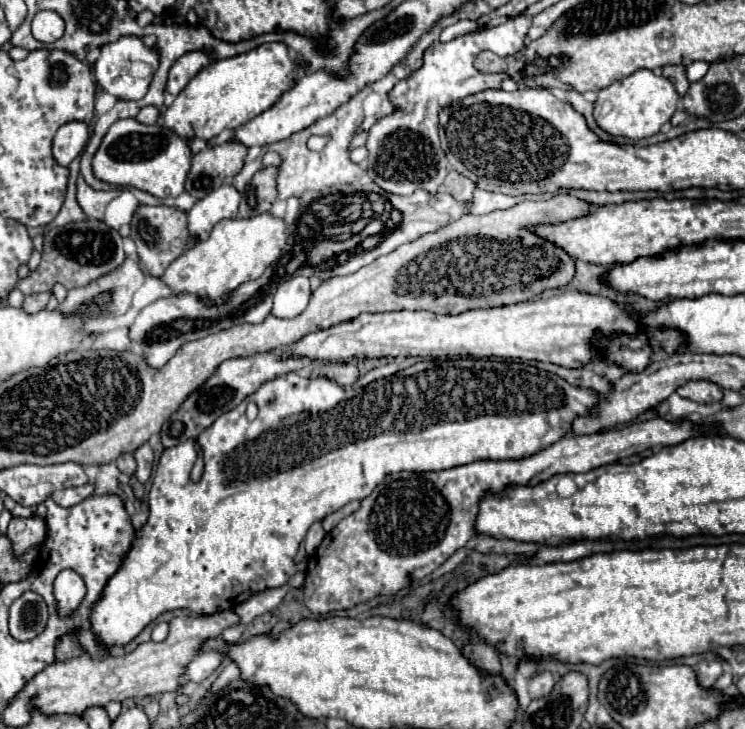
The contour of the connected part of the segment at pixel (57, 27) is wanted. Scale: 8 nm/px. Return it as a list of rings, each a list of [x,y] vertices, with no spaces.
[[[40,11],[32,19],[32,35],[42,43],[54,43],[64,33],[64,21],[54,11]]]

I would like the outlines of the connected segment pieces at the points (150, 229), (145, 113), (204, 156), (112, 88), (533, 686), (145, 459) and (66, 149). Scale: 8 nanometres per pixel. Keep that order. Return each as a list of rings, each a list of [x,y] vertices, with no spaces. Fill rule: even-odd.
[[[140,205],[132,217],[130,229],[132,229],[130,237],[136,243],[138,257],[148,269],[148,273],[154,277],[160,277],[174,259],[178,259],[184,251],[188,251],[196,243],[186,229],[186,215],[180,209],[168,205],[158,205],[158,207]]]
[[[150,105],[150,107],[144,107],[144,109],[138,113],[136,119],[138,119],[140,123],[158,123],[160,117],[162,117],[162,111],[160,111],[158,107]]]
[[[226,141],[220,145],[206,145],[192,157],[192,169],[186,179],[186,191],[196,199],[206,197],[218,189],[226,177],[236,175],[246,159],[248,147],[238,141]]]
[[[128,35],[128,37],[120,37],[118,41],[108,43],[108,45],[102,47],[102,53],[100,53],[98,61],[96,61],[96,75],[94,75],[94,77],[96,77],[96,83],[98,83],[104,91],[116,95],[118,99],[136,101],[136,99],[142,99],[142,97],[146,95],[146,89],[148,89],[148,85],[150,85],[150,81],[152,81],[158,65],[160,65],[158,47],[148,47],[142,37],[132,37],[132,35]],[[136,61],[148,65],[148,77],[134,77],[134,75],[132,75],[132,65],[134,65]]]
[[[544,671],[544,673],[540,673],[540,675],[536,675],[536,677],[530,679],[530,697],[532,699],[548,697],[552,687],[554,687],[554,677],[552,677],[552,673]]]
[[[142,445],[134,451],[134,457],[136,457],[136,463],[138,463],[138,469],[136,469],[136,479],[140,483],[146,483],[152,475],[152,465],[154,465],[154,455],[152,455],[152,449],[150,445]]]
[[[84,121],[64,123],[54,135],[54,157],[60,165],[70,165],[88,141],[88,125]]]

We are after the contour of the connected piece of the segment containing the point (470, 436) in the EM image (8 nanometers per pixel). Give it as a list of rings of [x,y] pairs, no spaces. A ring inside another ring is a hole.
[[[430,359],[430,361],[416,363],[412,367],[406,367],[390,377],[372,381],[366,387],[340,387],[340,385],[332,383],[330,379],[324,379],[324,377],[322,379],[304,379],[298,373],[284,373],[276,379],[270,379],[270,381],[262,383],[252,395],[248,395],[230,413],[222,413],[222,417],[218,417],[208,429],[204,429],[198,435],[198,443],[204,451],[204,473],[198,483],[194,483],[190,479],[190,471],[196,461],[196,441],[184,441],[182,445],[164,449],[164,453],[158,461],[158,467],[156,467],[156,475],[152,479],[150,493],[148,493],[148,507],[150,507],[148,521],[144,523],[142,529],[136,531],[134,545],[128,549],[126,557],[122,559],[118,573],[114,573],[114,577],[110,577],[110,581],[106,583],[106,589],[102,591],[102,597],[92,605],[90,631],[100,641],[100,645],[104,645],[108,651],[112,651],[116,647],[124,647],[126,643],[130,643],[150,621],[154,621],[158,615],[162,615],[166,611],[184,607],[184,609],[192,609],[198,615],[212,615],[218,611],[232,609],[234,605],[238,605],[240,601],[248,599],[250,595],[254,595],[258,591],[282,587],[288,581],[288,577],[299,571],[304,572],[307,568],[307,560],[296,563],[294,557],[296,557],[298,547],[304,541],[310,525],[314,521],[324,519],[326,515],[334,513],[336,509],[344,507],[346,503],[350,503],[354,499],[362,501],[364,497],[368,497],[374,491],[376,485],[380,485],[384,481],[386,475],[398,473],[398,471],[416,471],[416,473],[442,471],[442,469],[452,469],[452,467],[466,465],[466,463],[480,461],[480,459],[482,461],[484,459],[488,459],[488,461],[526,459],[526,457],[554,445],[566,433],[570,433],[572,421],[578,417],[590,415],[590,411],[598,405],[598,399],[600,399],[600,395],[596,391],[574,387],[554,373],[546,373],[546,371],[540,371],[532,365],[524,365],[518,361],[498,361],[498,359],[456,359],[456,361],[454,359],[444,359],[444,361]],[[250,401],[258,403],[258,417],[254,421],[246,419],[246,405]]]

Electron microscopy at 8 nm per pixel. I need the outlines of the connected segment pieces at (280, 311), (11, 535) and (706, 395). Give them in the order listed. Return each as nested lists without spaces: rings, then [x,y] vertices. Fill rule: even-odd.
[[[292,277],[278,287],[274,295],[272,315],[276,317],[296,317],[300,315],[310,299],[310,281],[308,277]]]
[[[12,517],[10,527],[8,527],[8,539],[12,541],[14,557],[20,559],[28,549],[40,547],[44,537],[46,537],[44,521],[34,521],[34,517],[30,517],[30,519]]]
[[[688,381],[678,389],[678,395],[696,403],[714,403],[722,399],[722,389],[712,381]]]

